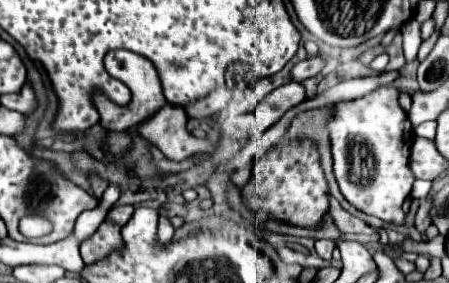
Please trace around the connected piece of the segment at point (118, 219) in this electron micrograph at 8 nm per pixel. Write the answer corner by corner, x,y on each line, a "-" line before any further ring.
112,206
106,220
118,226
124,226
132,218
132,214
134,214
134,206

